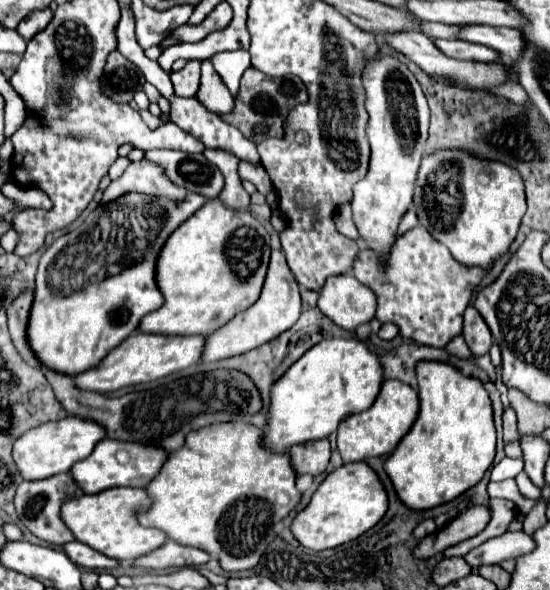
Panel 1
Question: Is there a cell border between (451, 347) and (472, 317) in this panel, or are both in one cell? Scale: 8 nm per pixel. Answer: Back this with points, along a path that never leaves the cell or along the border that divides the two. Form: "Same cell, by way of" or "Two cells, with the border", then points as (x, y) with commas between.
Two cells, with the border (462, 334), (463, 338), (465, 338), (465, 342), (467, 342), (469, 350), (471, 350), (474, 357)

